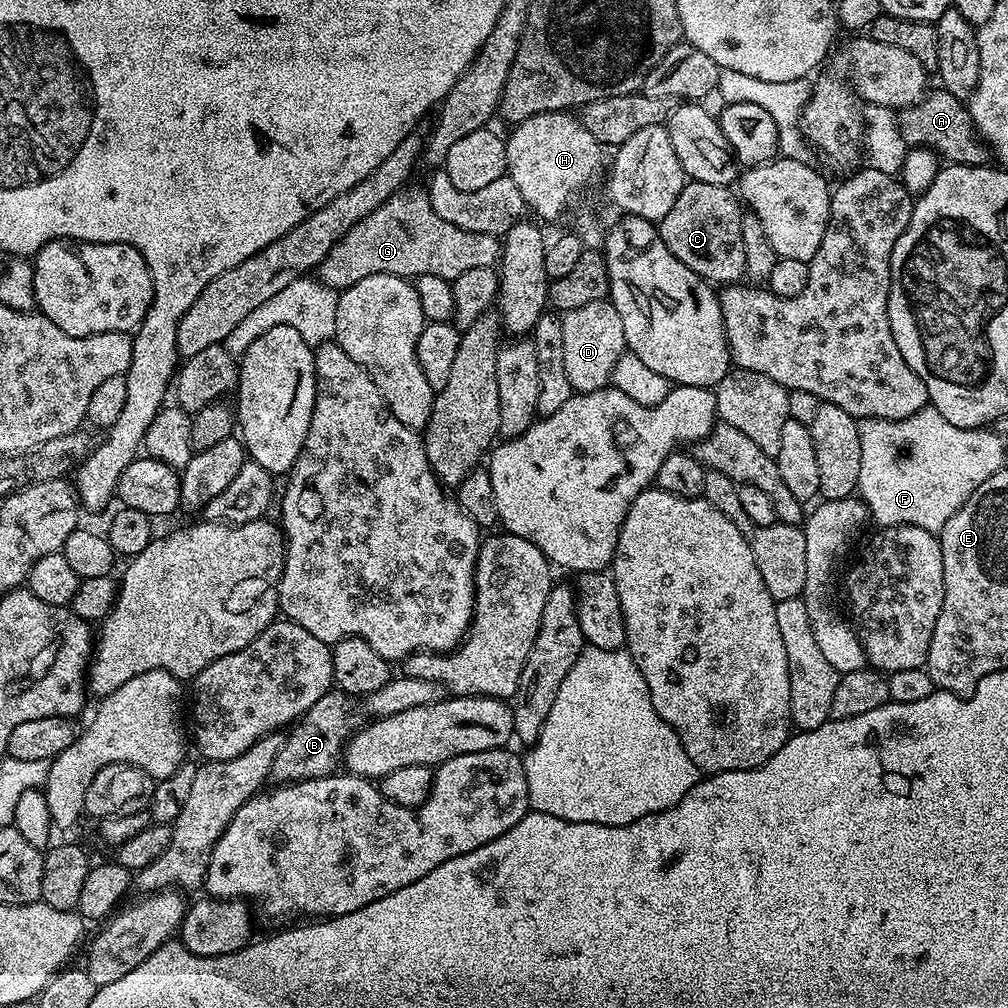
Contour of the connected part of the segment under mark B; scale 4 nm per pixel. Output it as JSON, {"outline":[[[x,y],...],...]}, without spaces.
{"outline":[[[339,690],[321,691],[318,702],[304,711],[287,729],[280,749],[274,754],[270,773],[277,785],[294,784],[298,780],[310,780],[318,776],[330,776],[337,771],[342,760],[342,749],[357,727],[353,697]]]}

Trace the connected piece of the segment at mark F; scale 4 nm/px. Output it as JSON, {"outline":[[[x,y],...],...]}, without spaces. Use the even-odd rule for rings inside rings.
{"outline":[[[931,406],[901,420],[860,420],[858,443],[862,445],[858,496],[880,528],[905,524],[939,534],[970,494],[1005,467],[1006,440],[999,432],[950,426]]]}

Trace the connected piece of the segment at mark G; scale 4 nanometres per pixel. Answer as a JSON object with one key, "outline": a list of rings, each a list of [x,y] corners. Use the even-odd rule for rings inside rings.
{"outline":[[[427,191],[395,192],[386,202],[362,222],[358,222],[326,254],[318,269],[318,279],[331,288],[343,290],[370,278],[370,274],[390,274],[415,278],[438,274],[438,278],[457,280],[466,270],[478,266],[493,267],[502,255],[502,244],[497,237],[462,230],[439,214],[434,214]]]}

